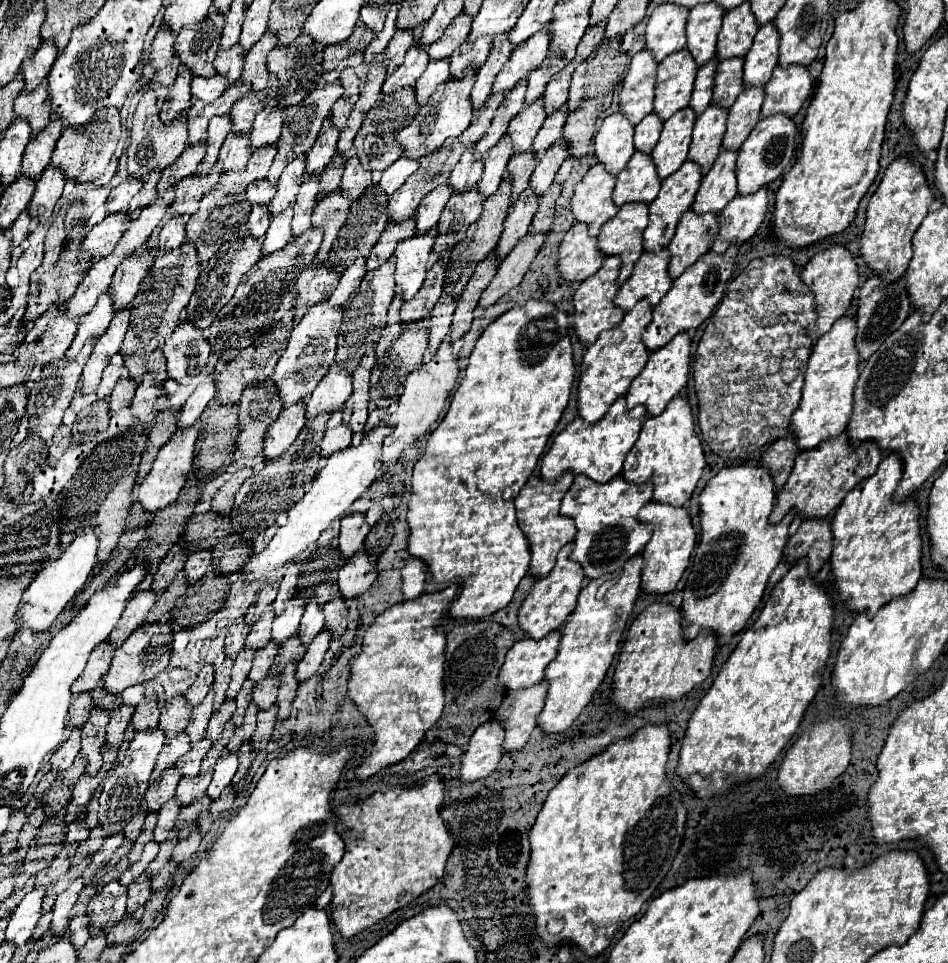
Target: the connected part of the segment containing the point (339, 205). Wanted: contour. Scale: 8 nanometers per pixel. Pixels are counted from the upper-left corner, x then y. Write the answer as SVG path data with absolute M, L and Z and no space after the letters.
M340 188L325 196L316 207L314 207L311 222L313 227L322 227L325 230L325 238L323 244L317 252L317 260L325 260L337 232L341 230L341 226L345 224L345 218L349 214L352 201L343 195Z

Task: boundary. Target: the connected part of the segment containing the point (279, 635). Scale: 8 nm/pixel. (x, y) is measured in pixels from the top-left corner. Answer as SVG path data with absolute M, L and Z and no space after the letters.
M291 600L287 604L287 608L275 618L275 622L273 622L273 638L277 640L277 644L283 644L299 628L303 608L305 608L303 602Z

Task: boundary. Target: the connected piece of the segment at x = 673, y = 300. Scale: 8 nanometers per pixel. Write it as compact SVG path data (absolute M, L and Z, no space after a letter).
M731 246L725 254L707 252L673 282L671 290L653 308L653 320L641 336L641 340L649 348L649 352L665 346L679 332L689 332L689 330L699 328L713 314L717 304L723 300L727 282L731 278L733 266L735 266L735 256L737 256L737 246Z

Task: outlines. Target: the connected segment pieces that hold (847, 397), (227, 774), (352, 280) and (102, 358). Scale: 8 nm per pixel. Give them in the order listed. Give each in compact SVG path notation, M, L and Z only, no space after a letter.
M843 316L821 336L807 360L805 386L799 408L791 416L789 432L795 436L799 450L811 450L817 444L839 436L853 410L853 388L859 378L859 352L855 348L855 318Z
M223 750L217 764L215 764L215 774L213 774L213 780L207 788L207 794L211 800L217 800L219 794L225 790L227 784L231 784L231 778L233 774L237 772L237 764L239 764L239 758L237 758L237 752L229 752L229 750Z
M361 254L361 256L357 256L357 260L343 272L343 276L341 276L341 280L339 280L339 286L337 286L337 290L329 296L329 304L333 304L333 306L339 306L339 304L343 304L357 288L359 288L359 284L361 284L361 280L363 280L363 276L365 276L365 272L367 272L367 268L365 268L365 256Z
M129 308L117 312L107 328L107 332L97 340L95 348L93 348L93 354L83 370L83 376L81 380L91 380L91 382L99 382L101 380L101 370L105 370L105 366L109 364L111 356L119 352L121 348L121 342L125 338L125 332L127 332L127 326L129 326Z

